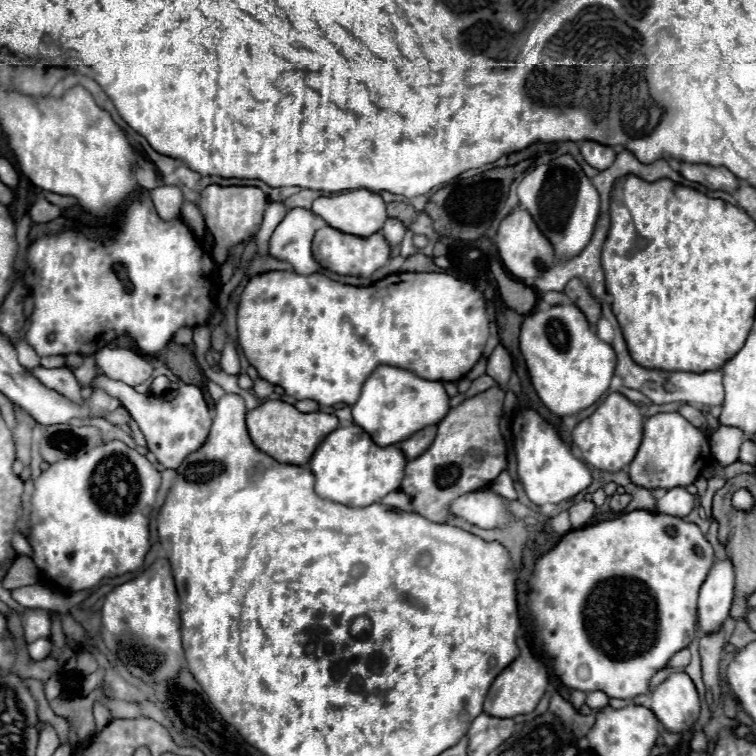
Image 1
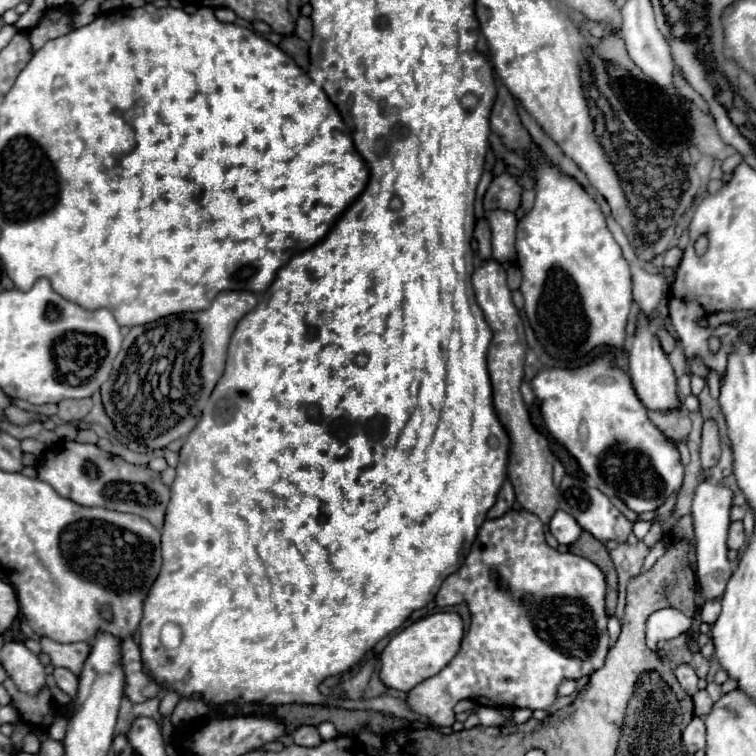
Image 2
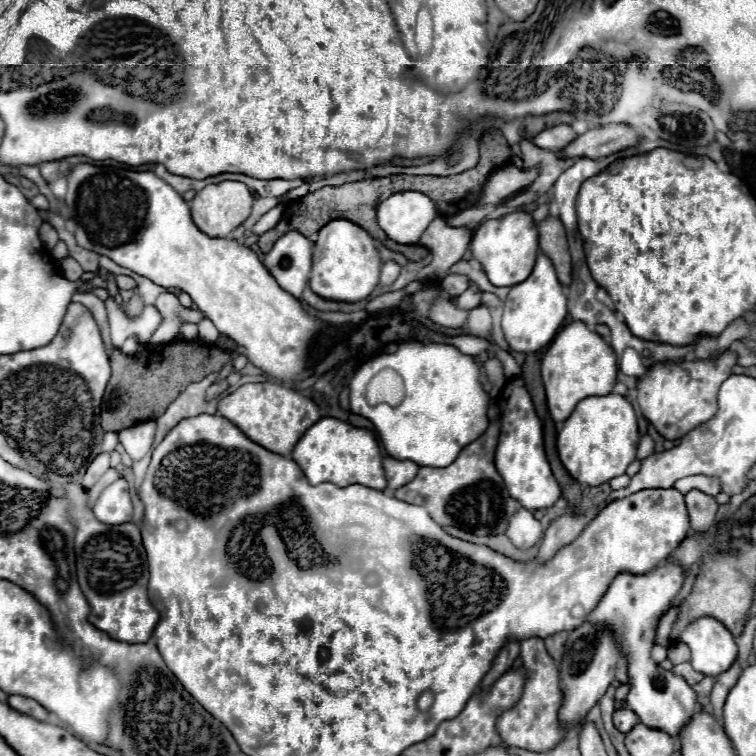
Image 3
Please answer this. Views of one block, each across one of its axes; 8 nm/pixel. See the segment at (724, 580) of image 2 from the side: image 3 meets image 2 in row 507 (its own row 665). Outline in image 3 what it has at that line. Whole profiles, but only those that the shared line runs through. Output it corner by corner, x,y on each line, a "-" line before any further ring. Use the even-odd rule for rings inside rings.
704,616
690,622
680,634
680,642
692,650
692,666
706,676
718,676
726,672
738,654
734,636
716,618

